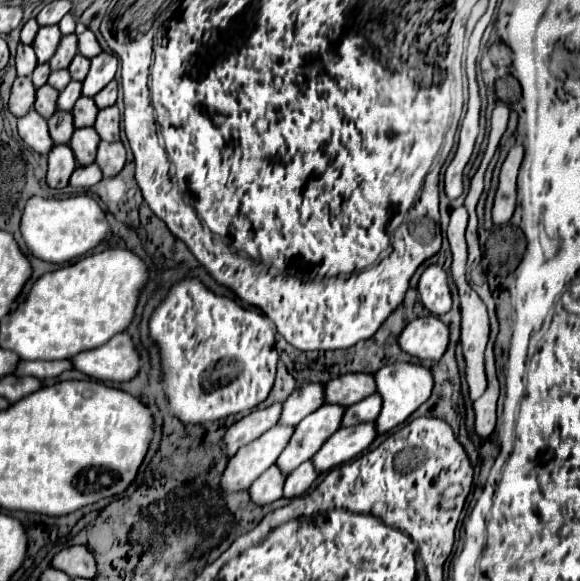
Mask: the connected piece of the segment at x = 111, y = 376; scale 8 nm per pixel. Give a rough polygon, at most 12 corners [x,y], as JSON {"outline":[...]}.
{"outline":[[129,334],[71,358],[103,382],[129,382],[141,356]]}

